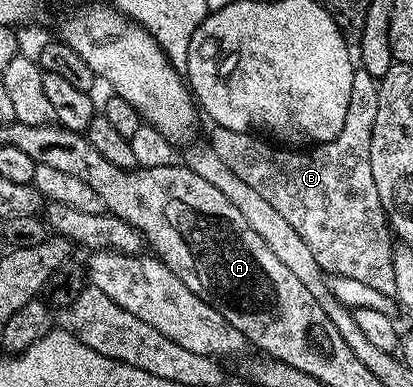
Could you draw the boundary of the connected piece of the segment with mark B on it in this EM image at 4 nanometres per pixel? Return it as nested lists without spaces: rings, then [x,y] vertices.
[[[359,68],[356,69],[353,76],[353,92],[349,96],[349,112],[345,116],[345,128],[341,128],[339,135],[331,142],[310,147],[304,152],[299,148],[280,148],[278,145],[272,144],[270,141],[264,140],[251,132],[242,134],[233,128],[221,128],[220,126],[212,125],[210,127],[211,138],[209,138],[209,144],[213,148],[213,152],[217,152],[217,156],[221,156],[221,160],[225,160],[225,164],[229,164],[229,168],[233,168],[233,172],[237,172],[237,176],[241,176],[241,180],[245,180],[245,184],[249,184],[256,192],[261,192],[261,196],[265,196],[265,200],[269,200],[269,204],[273,204],[273,208],[277,208],[277,212],[281,212],[281,216],[285,216],[285,220],[289,220],[289,224],[293,224],[297,236],[301,236],[301,240],[305,240],[305,244],[309,244],[309,248],[313,248],[313,256],[317,256],[317,264],[323,271],[331,276],[352,277],[353,280],[369,284],[370,288],[375,288],[378,292],[394,295],[393,231],[387,221],[387,214],[383,210],[381,196],[377,196],[377,184],[373,184],[373,164],[369,160],[369,144],[373,140],[373,123],[377,121],[378,99],[379,82],[373,76],[369,76],[369,72]]]

